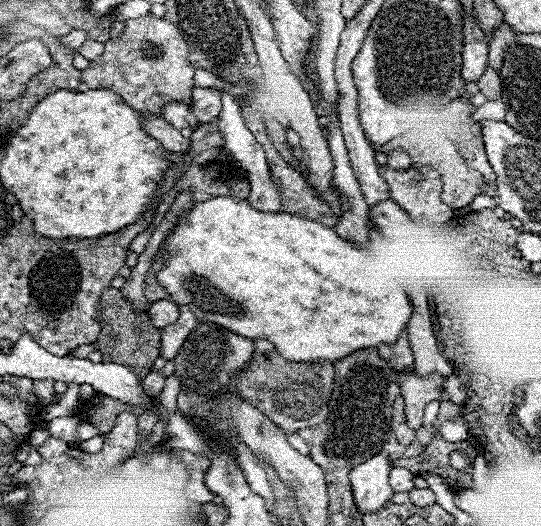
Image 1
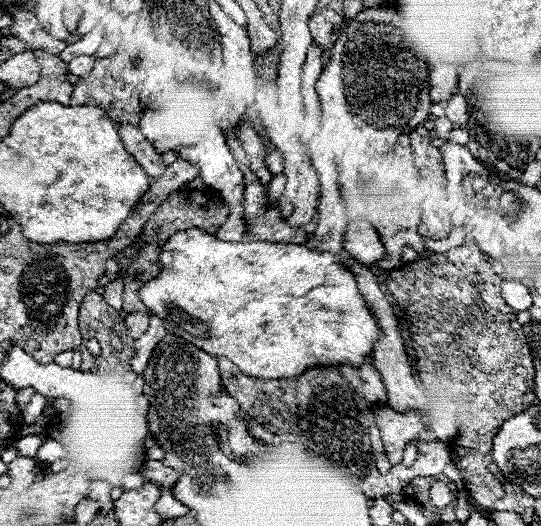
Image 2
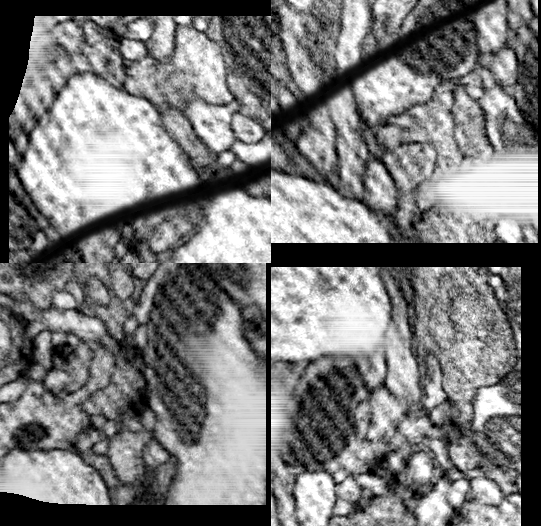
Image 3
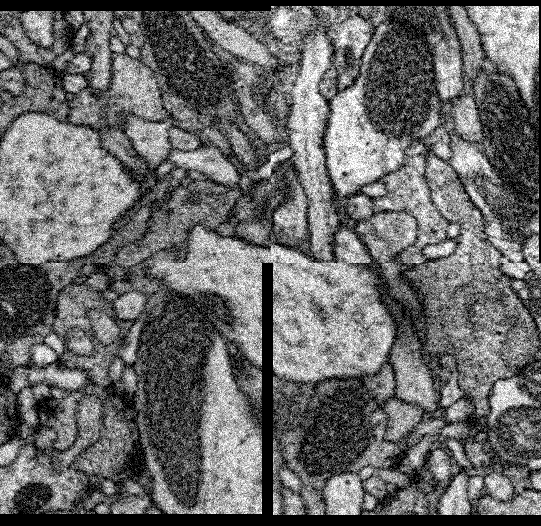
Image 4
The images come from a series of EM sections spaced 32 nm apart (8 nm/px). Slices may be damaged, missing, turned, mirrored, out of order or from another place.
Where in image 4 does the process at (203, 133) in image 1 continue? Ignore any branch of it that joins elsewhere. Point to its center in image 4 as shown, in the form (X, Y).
(12, 290)

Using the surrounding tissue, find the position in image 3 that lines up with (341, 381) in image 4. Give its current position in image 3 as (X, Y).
(336, 361)

